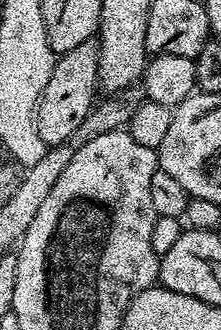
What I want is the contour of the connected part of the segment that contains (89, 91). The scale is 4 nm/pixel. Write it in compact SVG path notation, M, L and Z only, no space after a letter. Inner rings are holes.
M97 40L80 43L80 47L61 54L55 60L52 79L48 79L48 87L44 87L38 100L38 118L36 119L40 139L44 139L48 147L67 144L80 127L80 123L84 123L84 119L94 108L100 93L99 63L100 51Z

